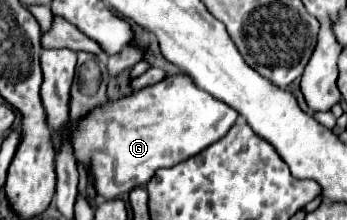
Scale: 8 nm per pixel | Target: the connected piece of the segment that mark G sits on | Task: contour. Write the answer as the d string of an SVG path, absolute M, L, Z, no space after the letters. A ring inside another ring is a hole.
M179 72L175 76L167 76L165 80L149 88L133 92L117 102L107 102L105 106L93 110L87 118L83 118L79 126L73 124L75 158L81 160L87 168L91 166L99 196L111 200L131 192L137 186L145 186L153 178L155 170L179 164L185 158L191 158L197 152L211 146L213 142L221 140L231 130L231 126L235 126L237 118L239 118L237 110L233 110L225 102L219 102L211 94L205 94L193 84L189 74Z

